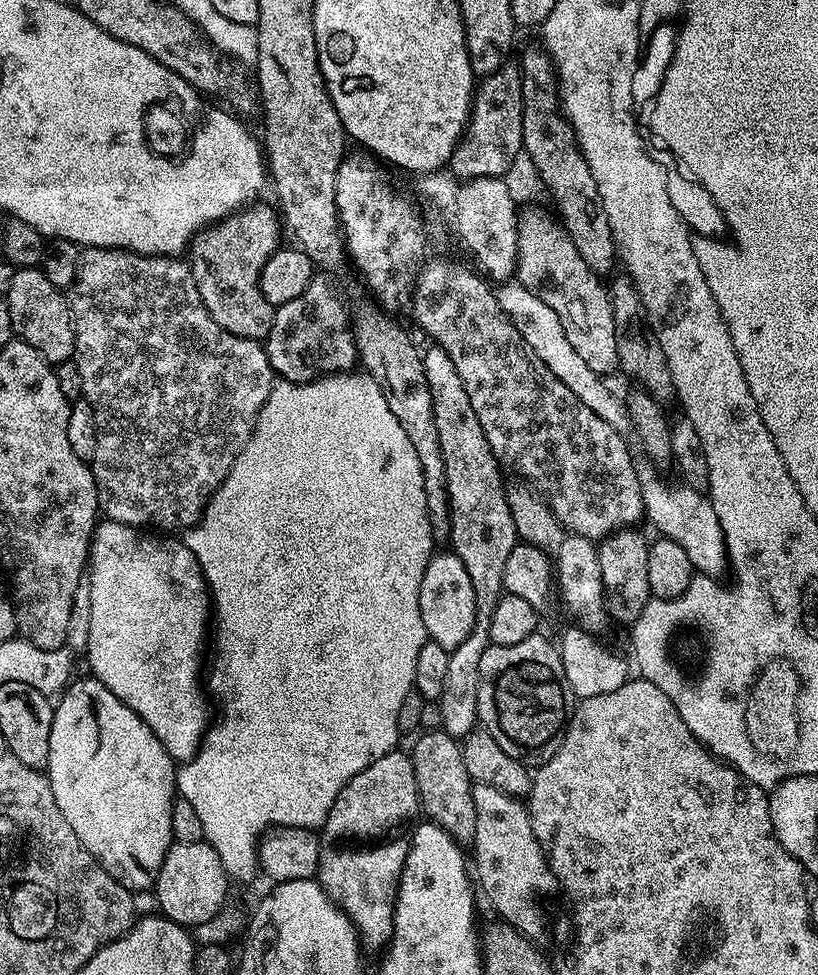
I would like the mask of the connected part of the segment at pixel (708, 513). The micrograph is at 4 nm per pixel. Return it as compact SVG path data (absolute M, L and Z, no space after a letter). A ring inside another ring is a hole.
M640 462L636 465L646 520L649 520L660 531L657 533L663 539L678 542L678 546L686 550L693 569L700 576L720 578L723 572L729 571L730 565L728 551L724 545L722 526L718 522L718 514L714 514L711 500L701 489L691 488L689 484L683 482L667 484L656 473L656 468L657 465L652 462Z

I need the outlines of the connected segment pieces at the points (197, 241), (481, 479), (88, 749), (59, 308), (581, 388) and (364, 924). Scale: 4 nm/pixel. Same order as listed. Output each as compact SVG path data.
M249 203L192 237L190 267L198 294L214 322L230 334L247 340L267 341L276 308L266 302L260 289L262 266L281 247L282 220L268 204Z
M428 346L428 349L423 349L422 355L426 382L430 386L434 426L438 430L446 472L448 509L452 523L450 548L466 566L466 574L470 574L470 586L474 586L476 599L474 630L470 630L470 638L466 638L462 646L449 651L446 687L442 689L438 701L442 710L443 731L463 738L469 736L478 724L478 678L482 654L490 646L490 614L494 614L494 606L498 606L504 592L506 558L510 558L510 550L514 550L518 537L504 493L506 482L500 478L501 465L492 447L486 442L482 422L478 422L478 414L474 414L474 406L470 406L462 378L458 378L458 370L454 370L454 362L450 362L450 354L441 348Z
M95 678L87 679L73 679L68 687L59 693L58 699L60 701L58 699L55 701L52 714L52 729L50 730L50 758L48 759L46 775L50 786L54 790L54 802L58 802L58 810L62 810L62 818L66 818L66 822L70 822L70 830L74 830L74 834L78 834L82 846L86 846L86 850L90 850L90 854L94 859L118 883L126 886L128 891L146 891L155 885L156 875L160 869L158 865L152 864L152 860L156 860L156 852L160 852L160 844L156 844L156 840L164 840L164 844L168 848L174 842L172 831L170 830L170 810L172 809L173 799L177 795L177 765L169 752L162 746L162 742L158 742L154 730L150 730L150 726L146 726L146 722L142 722L142 718L138 718L138 714L134 714L134 710L130 710L130 706L126 706L118 698L114 698L114 694L110 694L110 690L106 690L106 686L102 686L100 680Z
M43 267L17 268L10 278L8 309L12 331L24 340L49 364L55 366L64 360L73 359L76 350L76 335L72 325L70 300L61 289L46 278Z
M512 282L512 294L518 294L518 300L520 300L518 306L524 308L524 310L520 310L520 314L516 310L516 318L520 318L517 328L522 328L522 334L526 332L524 340L526 346L530 346L530 350L534 350L534 354L538 354L538 358L542 358L542 362L546 362L550 374L554 374L554 378L558 378L558 382L566 385L571 392L578 394L580 401L586 406L590 406L590 410L594 410L594 414L598 414L598 418L602 418L602 422L614 426L621 434L627 433L630 423L623 399L619 395L615 396L604 385L605 381L594 370L590 370L590 366L586 366L586 361L575 352L574 346L570 346L570 342L566 338L566 330L562 326L558 314L554 314L554 310L550 310L550 306L546 306L546 302L542 302L542 298L530 294L530 290L526 290L526 286L522 286L519 282Z
M393 750L376 757L374 762L366 766L338 794L334 806L330 806L330 814L326 818L320 836L320 857L318 858L318 868L315 879L324 888L324 893L331 900L340 905L340 909L352 919L352 925L360 937L360 943L365 949L377 948L383 949L392 939L392 915L396 909L396 888L400 884L400 875L404 869L400 856L396 856L396 866L380 866L378 878L338 878L338 868L330 866L332 854L338 852L356 852L356 850L376 850L382 846L388 846L392 842L410 842L410 834L402 834L396 830L390 830L392 826L398 824L398 820L406 818L412 808L412 783L414 782L414 766L412 765L411 755L407 751Z

